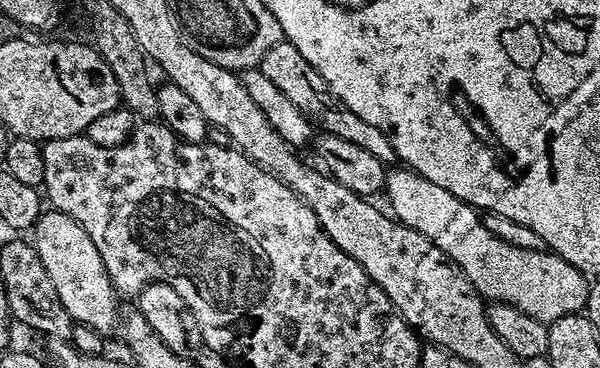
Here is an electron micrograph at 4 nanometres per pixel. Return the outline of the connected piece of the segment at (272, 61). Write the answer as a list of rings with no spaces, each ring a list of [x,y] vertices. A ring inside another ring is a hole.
[[[284,39],[280,43],[268,47],[268,51],[264,51],[264,59],[260,68],[264,71],[264,75],[268,75],[268,80],[277,89],[284,91],[287,99],[295,107],[300,107],[303,115],[321,132],[340,135],[340,139],[348,139],[348,143],[357,143],[359,147],[364,147],[364,151],[376,155],[376,159],[380,159],[384,163],[395,160],[392,143],[388,143],[384,131],[380,131],[380,127],[372,127],[372,123],[364,123],[364,119],[360,119],[360,115],[356,115],[356,111],[347,107],[330,90],[328,83],[324,83],[320,71],[316,71],[316,67],[312,67],[312,63],[308,63],[308,59],[304,59],[304,55],[300,55],[300,51],[296,51],[292,42]]]

